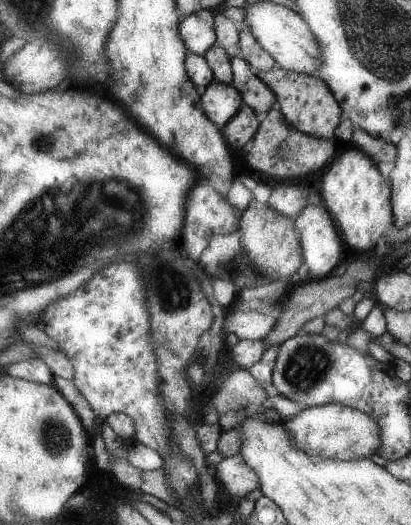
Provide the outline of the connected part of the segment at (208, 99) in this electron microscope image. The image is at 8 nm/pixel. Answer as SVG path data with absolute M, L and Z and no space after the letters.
M212 82L202 96L202 109L217 126L229 124L243 109L242 95L231 85Z

